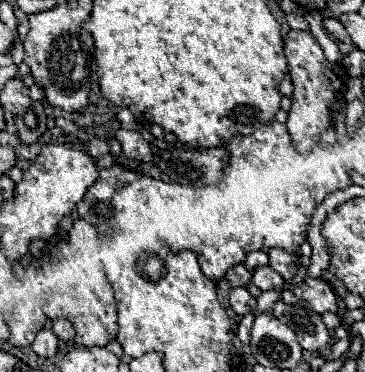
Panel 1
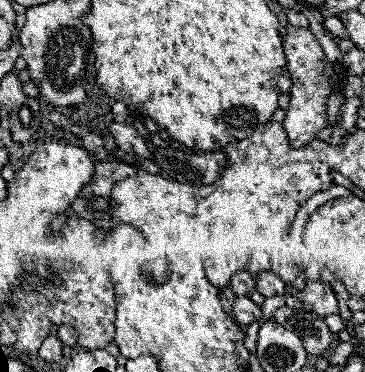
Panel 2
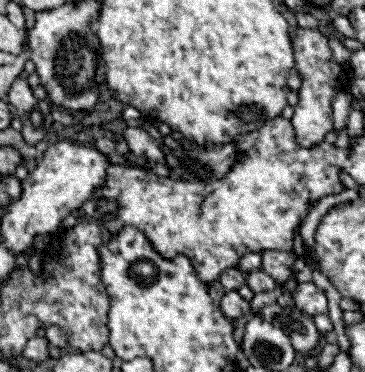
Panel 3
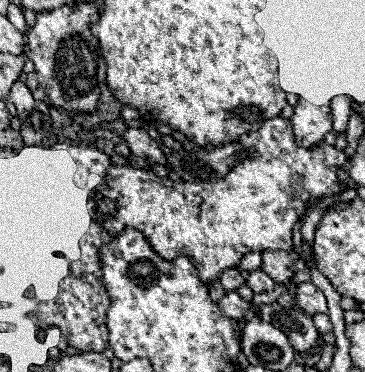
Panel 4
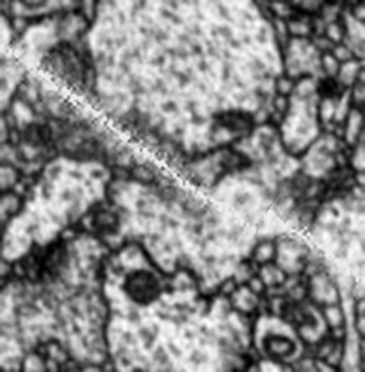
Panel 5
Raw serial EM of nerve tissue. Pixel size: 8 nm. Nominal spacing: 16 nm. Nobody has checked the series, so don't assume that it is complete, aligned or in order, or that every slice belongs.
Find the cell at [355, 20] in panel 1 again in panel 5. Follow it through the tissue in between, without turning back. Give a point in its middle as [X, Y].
[358, 39]

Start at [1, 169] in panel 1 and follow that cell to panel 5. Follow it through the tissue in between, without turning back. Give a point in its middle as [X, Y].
[3, 176]

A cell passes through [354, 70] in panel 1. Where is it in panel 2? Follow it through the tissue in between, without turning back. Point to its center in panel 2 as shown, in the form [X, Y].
[357, 61]

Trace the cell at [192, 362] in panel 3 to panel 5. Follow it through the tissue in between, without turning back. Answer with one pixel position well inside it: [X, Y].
[160, 324]

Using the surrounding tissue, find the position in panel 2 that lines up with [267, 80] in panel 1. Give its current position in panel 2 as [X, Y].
[265, 77]

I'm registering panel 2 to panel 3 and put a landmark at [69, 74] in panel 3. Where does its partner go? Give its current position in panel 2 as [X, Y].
[59, 71]

